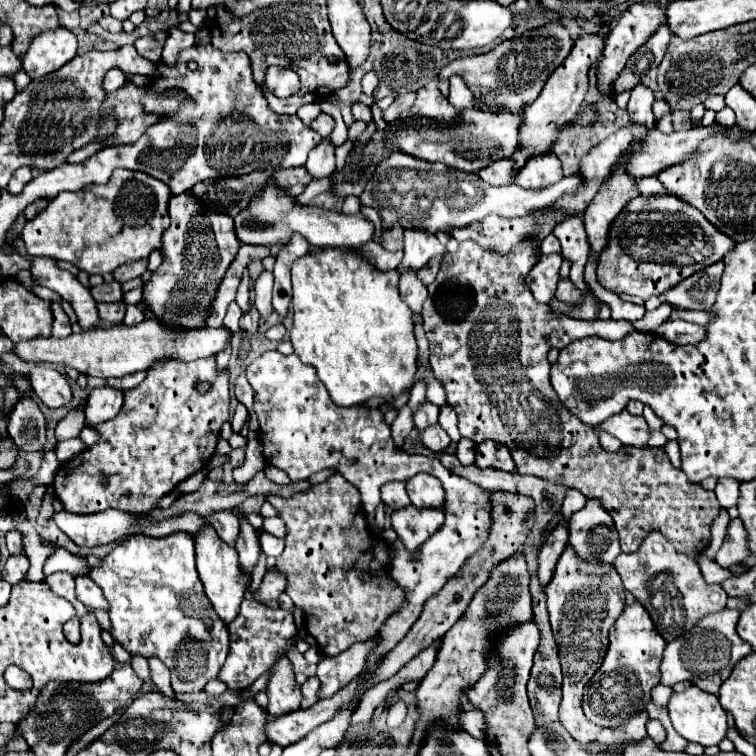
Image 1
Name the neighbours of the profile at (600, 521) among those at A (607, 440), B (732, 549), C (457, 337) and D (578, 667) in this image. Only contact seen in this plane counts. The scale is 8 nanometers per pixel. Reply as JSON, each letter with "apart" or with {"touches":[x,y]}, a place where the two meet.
{"A":"apart","B":"apart","C":{"touches":[612,519]},"D":{"touches":[585,558]}}

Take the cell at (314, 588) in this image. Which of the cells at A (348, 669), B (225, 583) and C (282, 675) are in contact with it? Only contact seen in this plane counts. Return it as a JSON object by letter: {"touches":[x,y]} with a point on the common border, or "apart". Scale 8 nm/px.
{"A":{"touches":[348,647]},"B":"apart","C":"apart"}

